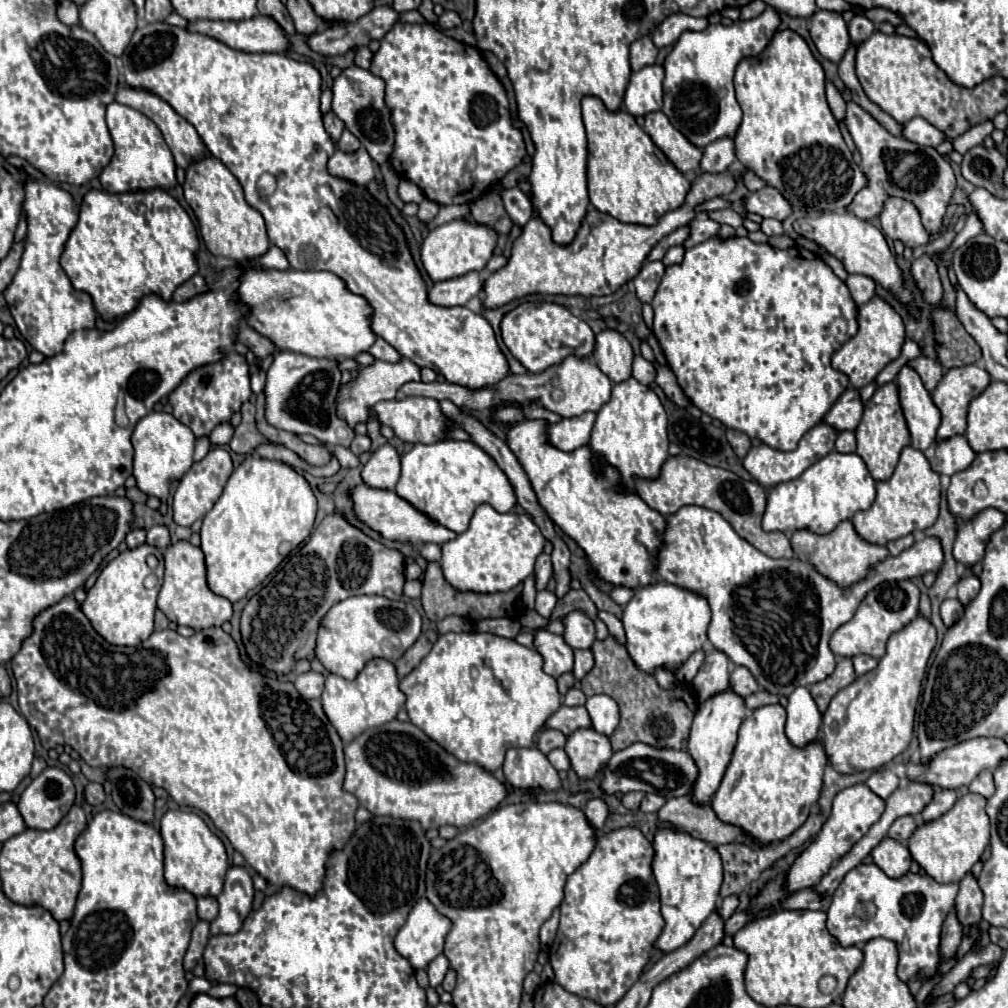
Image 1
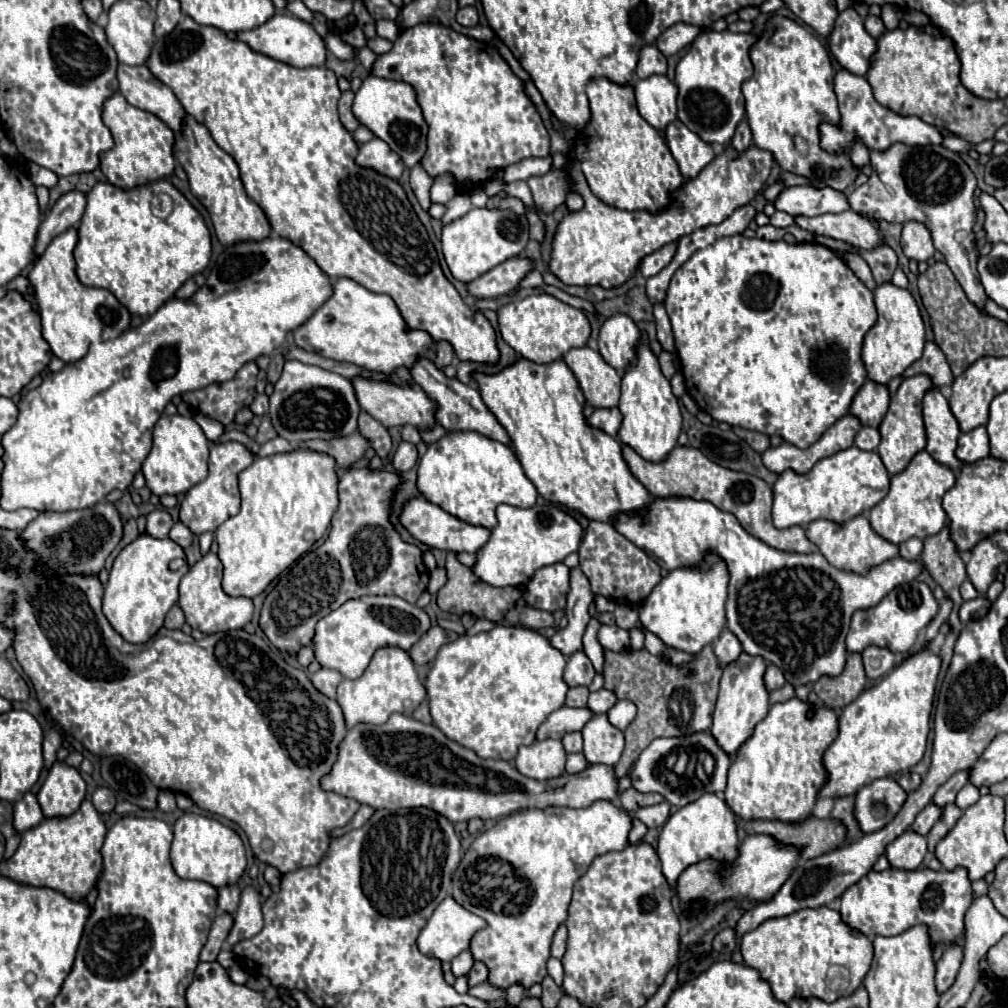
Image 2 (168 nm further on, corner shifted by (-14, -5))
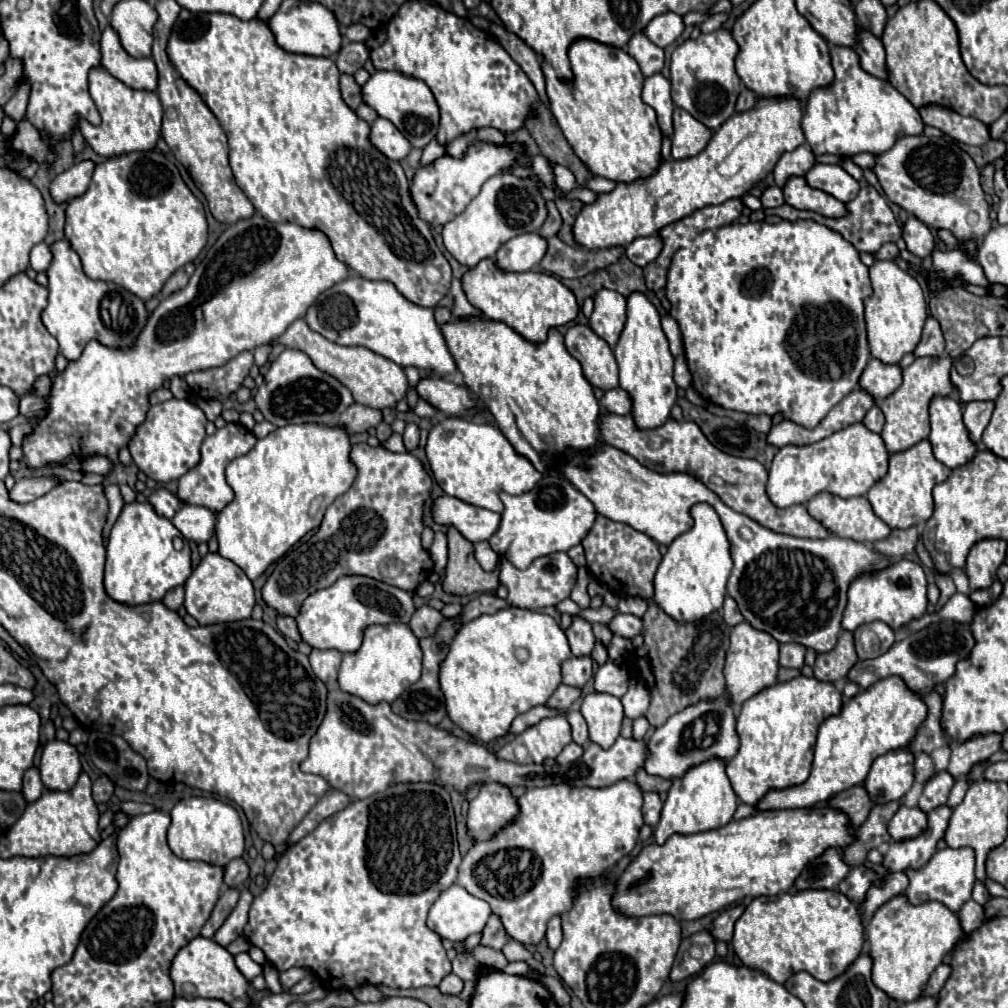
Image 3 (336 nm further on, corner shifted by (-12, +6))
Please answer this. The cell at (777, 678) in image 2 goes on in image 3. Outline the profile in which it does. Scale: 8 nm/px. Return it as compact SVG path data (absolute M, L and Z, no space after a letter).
M795 642L781 646L781 660L779 660L781 666L785 666L785 668L801 668L803 660L805 660L805 646L795 644Z

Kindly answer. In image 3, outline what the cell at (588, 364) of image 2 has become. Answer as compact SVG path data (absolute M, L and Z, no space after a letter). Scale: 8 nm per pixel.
M573 324L565 332L565 346L569 354L575 360L579 360L583 374L591 386L601 390L611 390L619 386L619 374L613 350L589 326Z

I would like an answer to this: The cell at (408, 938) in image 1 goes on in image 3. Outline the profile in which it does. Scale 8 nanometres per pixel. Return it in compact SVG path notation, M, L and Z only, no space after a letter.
M453 884L441 892L429 910L427 924L441 938L461 942L467 936L481 932L491 916L491 906L469 894L463 886Z

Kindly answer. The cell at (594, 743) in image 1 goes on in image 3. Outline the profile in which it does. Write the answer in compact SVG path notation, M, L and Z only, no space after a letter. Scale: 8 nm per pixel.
M593 692L583 698L581 714L589 724L589 738L601 748L609 748L619 732L623 722L621 700L607 692Z

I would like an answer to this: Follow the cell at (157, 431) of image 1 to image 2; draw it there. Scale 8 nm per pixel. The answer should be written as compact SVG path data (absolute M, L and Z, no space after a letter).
M163 415L153 429L153 449L143 463L143 475L147 487L155 495L181 495L189 491L195 483L207 477L209 441L203 429L191 417L183 415Z

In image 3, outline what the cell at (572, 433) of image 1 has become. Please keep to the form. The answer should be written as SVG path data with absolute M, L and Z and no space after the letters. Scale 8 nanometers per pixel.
M613 388L613 390L607 390L605 396L601 398L601 404L613 412L613 414L629 414L631 412L631 398L629 394L623 390L623 388Z

